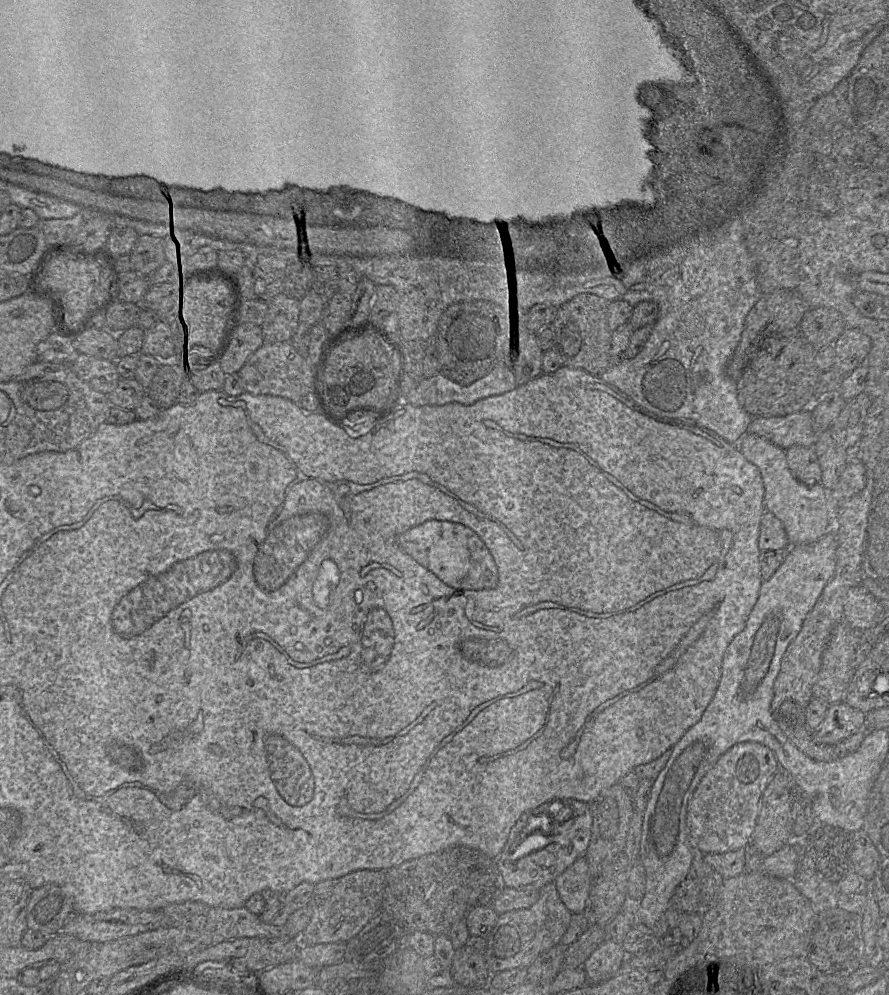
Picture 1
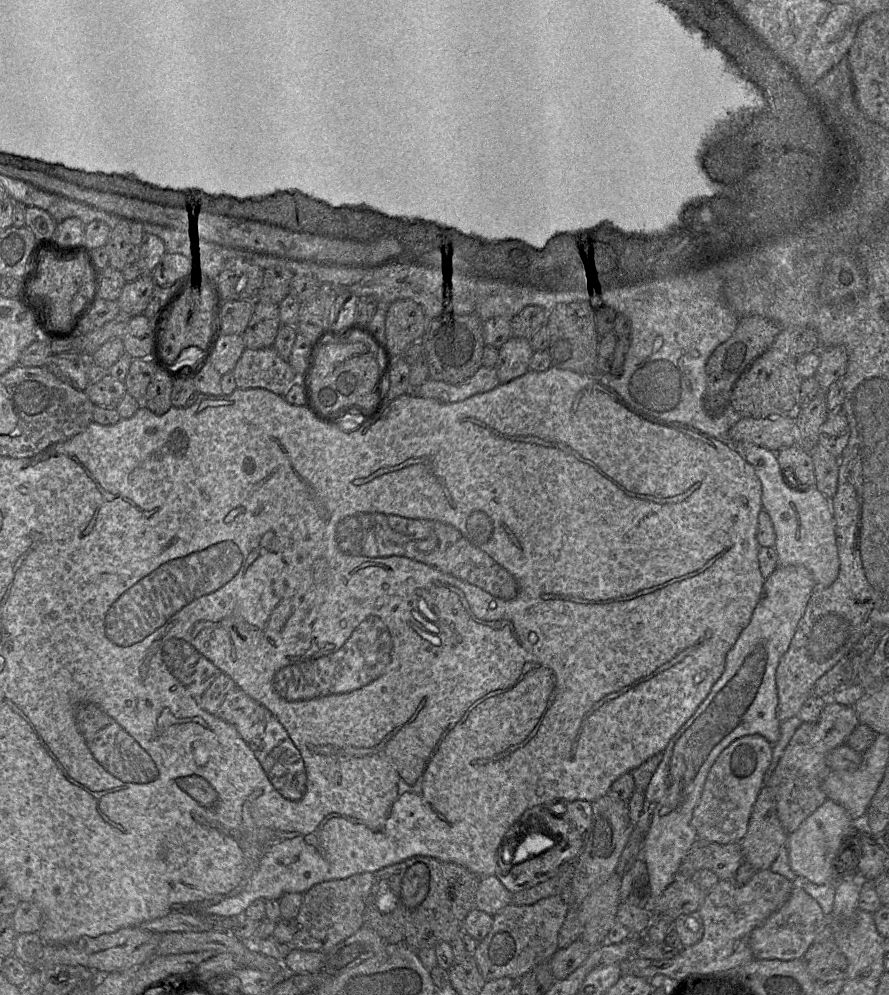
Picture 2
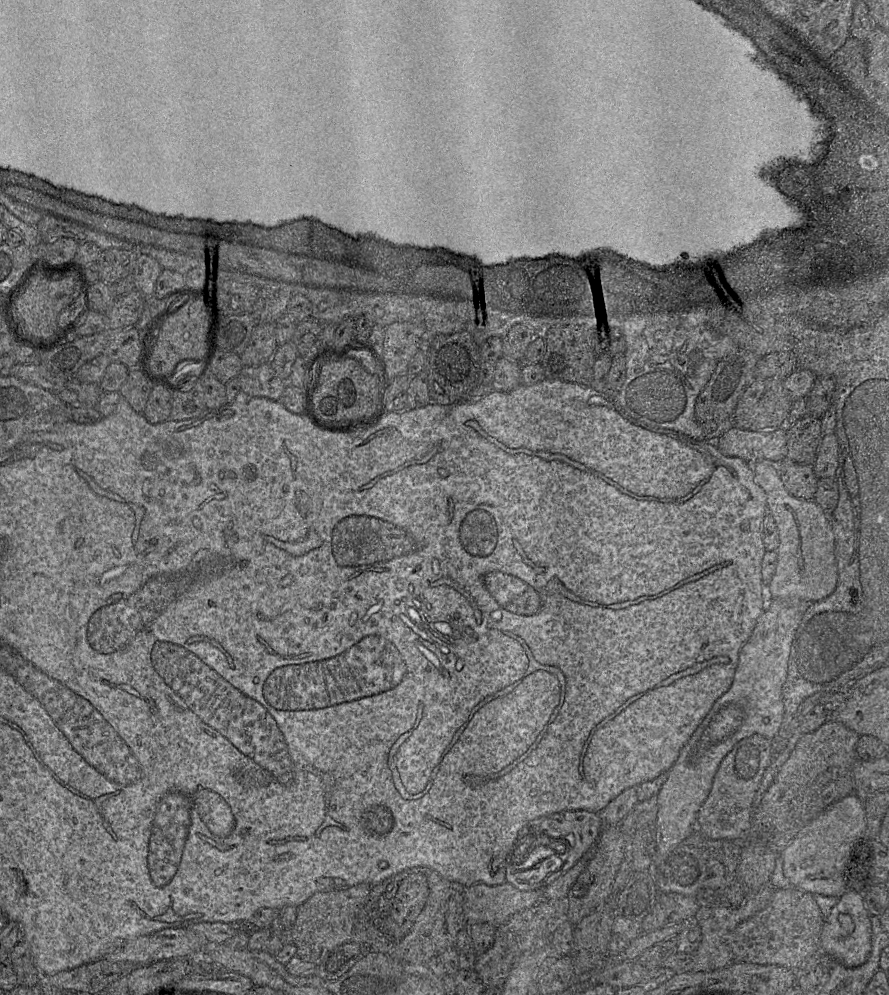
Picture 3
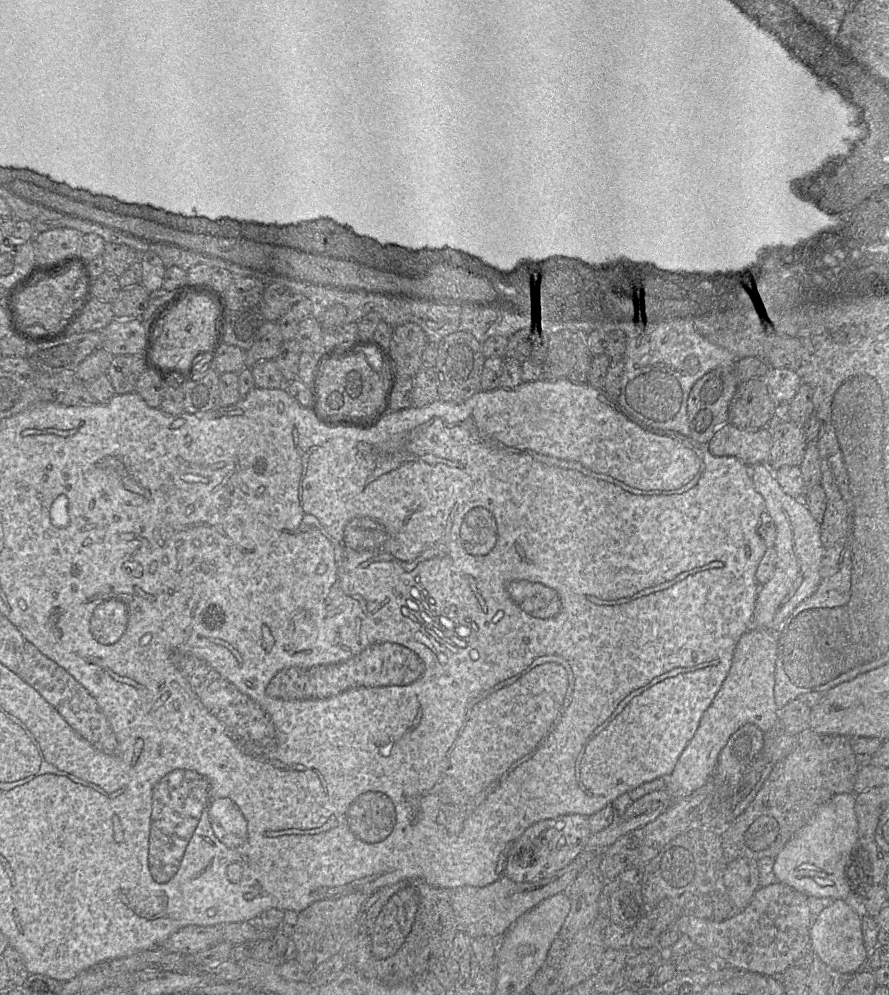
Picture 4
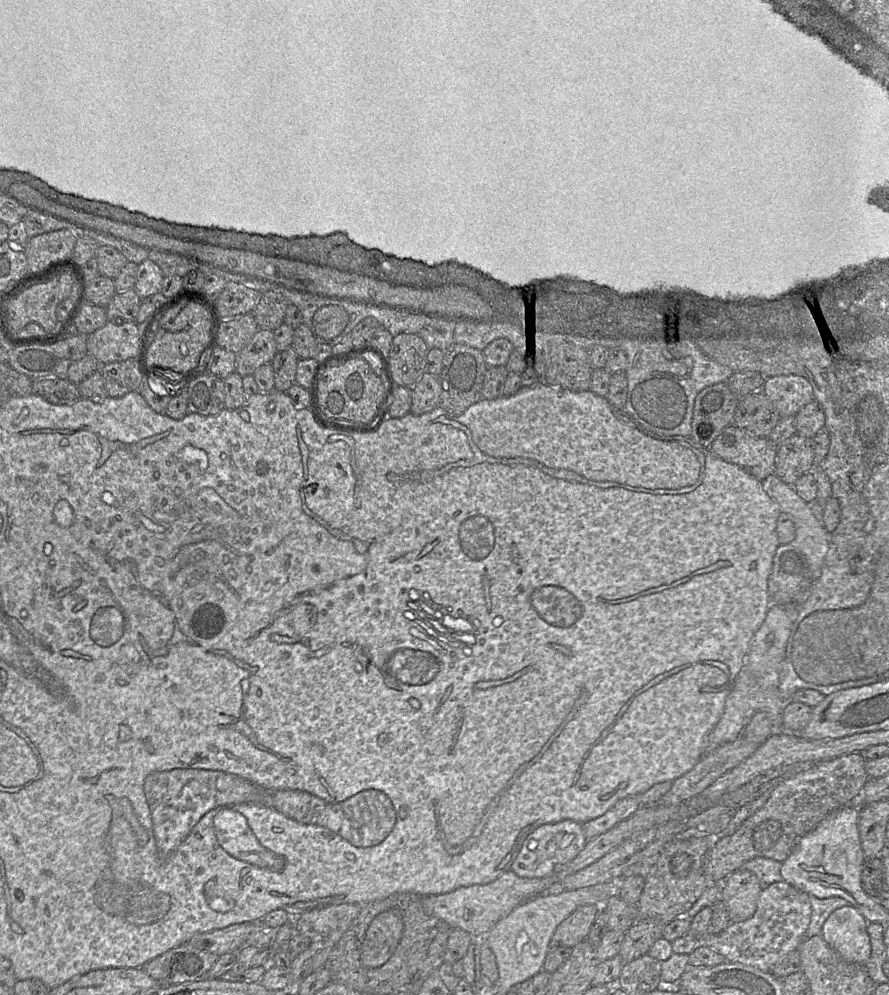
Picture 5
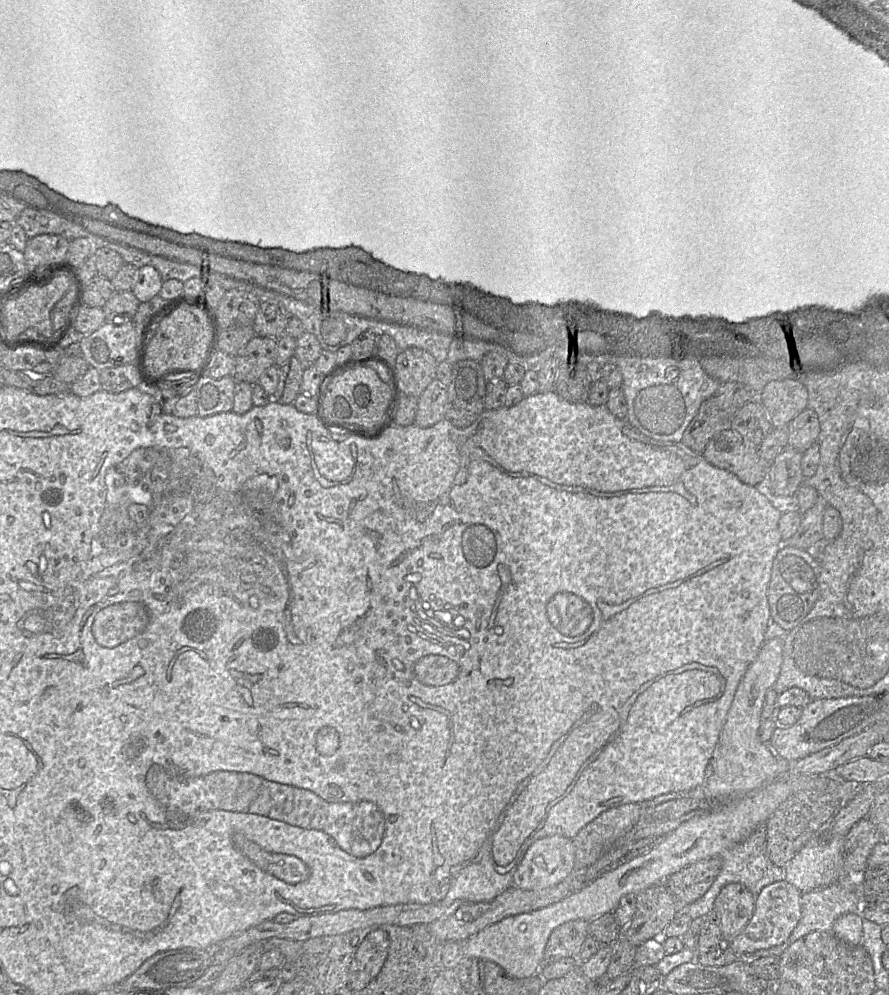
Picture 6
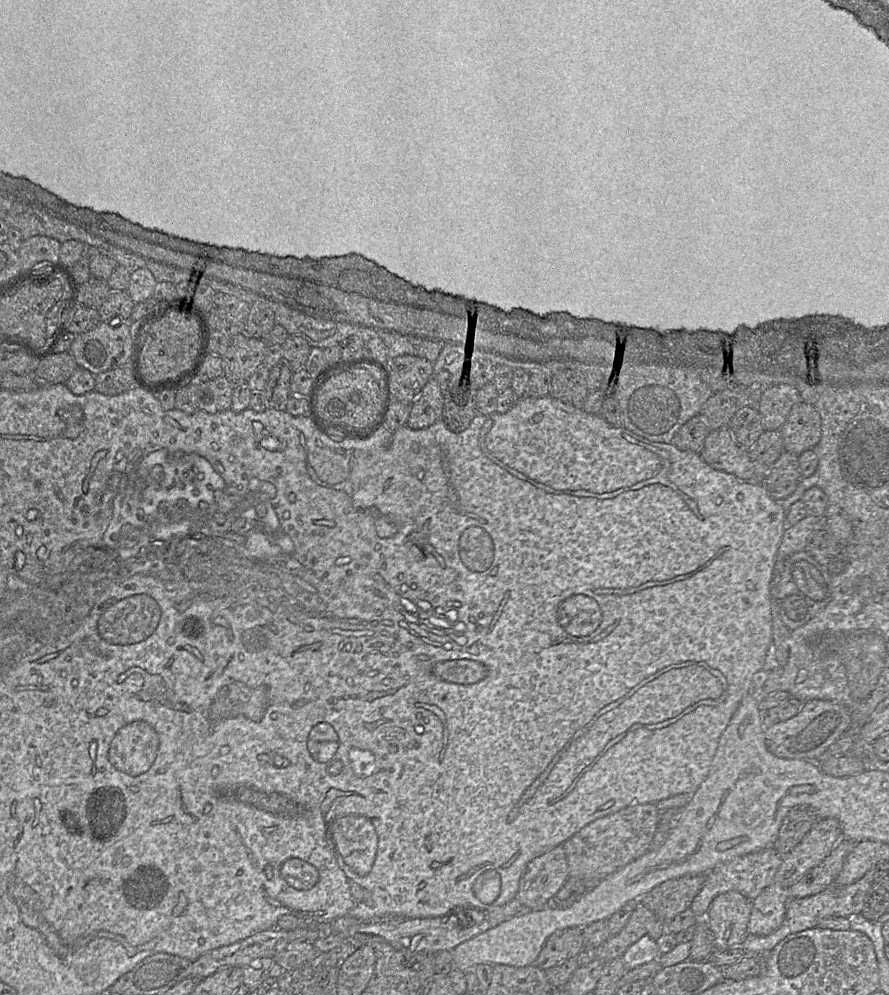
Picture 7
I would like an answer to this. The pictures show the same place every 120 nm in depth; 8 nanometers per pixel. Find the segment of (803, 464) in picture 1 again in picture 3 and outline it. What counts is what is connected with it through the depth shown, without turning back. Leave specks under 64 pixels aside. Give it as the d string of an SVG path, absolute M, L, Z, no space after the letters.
M787 459L776 464L780 478L791 495L814 500L817 477L812 465L801 465Z

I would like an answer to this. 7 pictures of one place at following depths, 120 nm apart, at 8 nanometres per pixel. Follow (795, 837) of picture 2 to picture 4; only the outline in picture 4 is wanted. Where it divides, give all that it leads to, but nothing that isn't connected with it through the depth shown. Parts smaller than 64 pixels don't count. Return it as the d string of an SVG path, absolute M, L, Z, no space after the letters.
M842 793L820 806L809 822L803 826L775 857L773 872L778 883L817 898L832 897L835 900L847 899L852 891L846 878L849 857L858 845L858 822L855 814L855 794Z

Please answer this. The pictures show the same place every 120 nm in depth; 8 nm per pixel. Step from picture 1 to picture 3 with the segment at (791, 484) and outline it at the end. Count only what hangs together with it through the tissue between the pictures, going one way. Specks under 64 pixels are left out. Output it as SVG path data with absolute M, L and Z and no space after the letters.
M760 460L751 465L755 482L765 492L767 513L772 515L779 535L776 570L766 586L768 600L815 602L827 597L835 590L838 578L830 517L815 500L790 494L780 478L776 463Z

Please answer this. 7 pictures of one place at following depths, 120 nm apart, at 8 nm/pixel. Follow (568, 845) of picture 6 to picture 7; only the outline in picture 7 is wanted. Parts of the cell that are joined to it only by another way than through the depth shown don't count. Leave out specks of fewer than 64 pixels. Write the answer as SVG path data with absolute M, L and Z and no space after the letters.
M560 845L527 864L515 898L528 910L541 910L568 878L567 858Z

